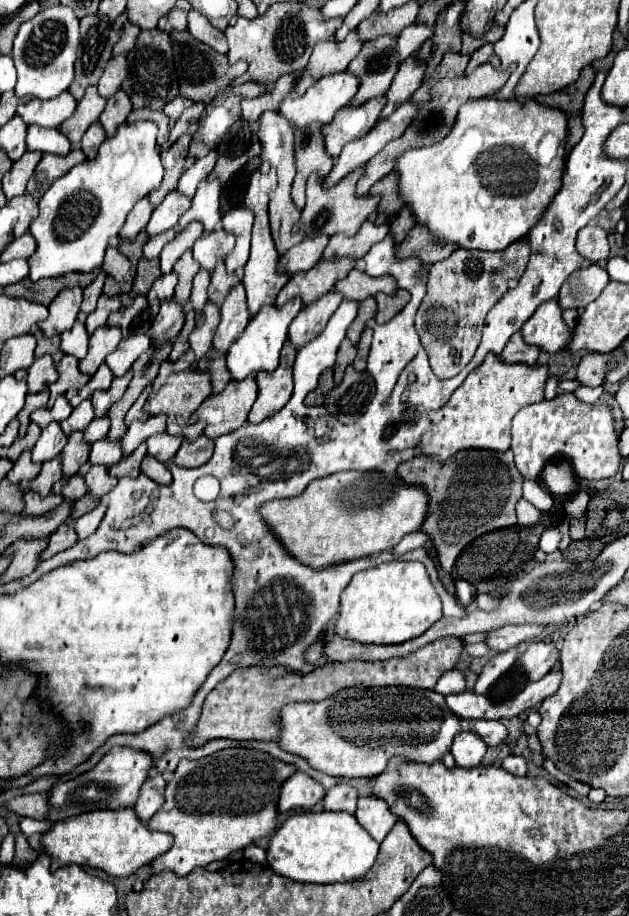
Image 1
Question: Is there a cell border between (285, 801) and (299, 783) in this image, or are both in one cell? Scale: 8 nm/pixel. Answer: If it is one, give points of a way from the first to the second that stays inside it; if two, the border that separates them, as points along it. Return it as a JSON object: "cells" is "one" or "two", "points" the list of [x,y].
{"cells":"one","points":[[295,794]]}

